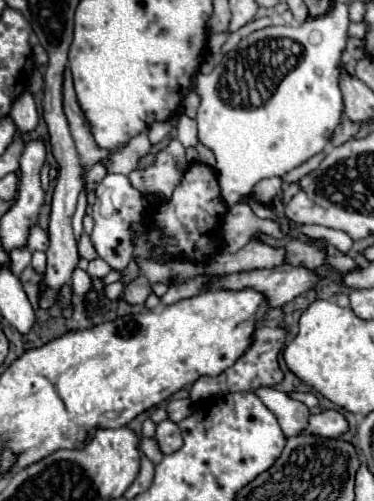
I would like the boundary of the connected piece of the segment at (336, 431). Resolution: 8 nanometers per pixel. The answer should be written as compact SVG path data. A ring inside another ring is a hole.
M322 411L310 417L308 429L304 433L318 433L320 437L340 437L348 431L348 421L340 411Z

